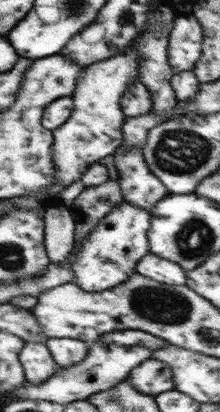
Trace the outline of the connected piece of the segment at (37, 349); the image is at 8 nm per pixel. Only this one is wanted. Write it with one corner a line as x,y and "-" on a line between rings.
46,343
24,344
18,357
24,368
25,378
31,384
44,383
58,367

